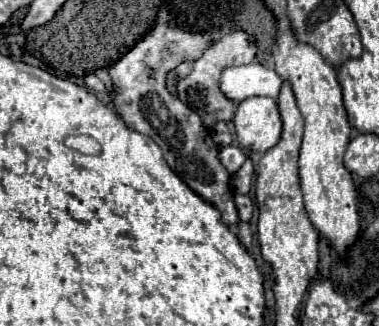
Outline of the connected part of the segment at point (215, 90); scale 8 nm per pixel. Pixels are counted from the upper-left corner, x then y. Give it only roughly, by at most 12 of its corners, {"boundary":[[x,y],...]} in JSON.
{"boundary":[[255,37],[213,43],[177,85],[179,99],[211,129],[237,103],[219,89],[223,69],[255,61]]}

